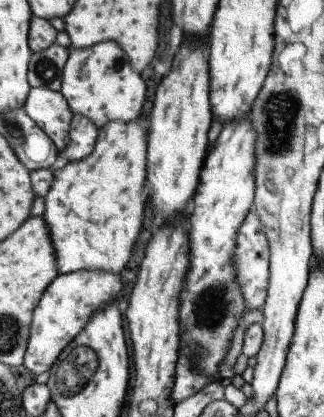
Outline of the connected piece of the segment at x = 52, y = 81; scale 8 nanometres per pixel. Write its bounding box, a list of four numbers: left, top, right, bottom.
[26,44,67,91]

